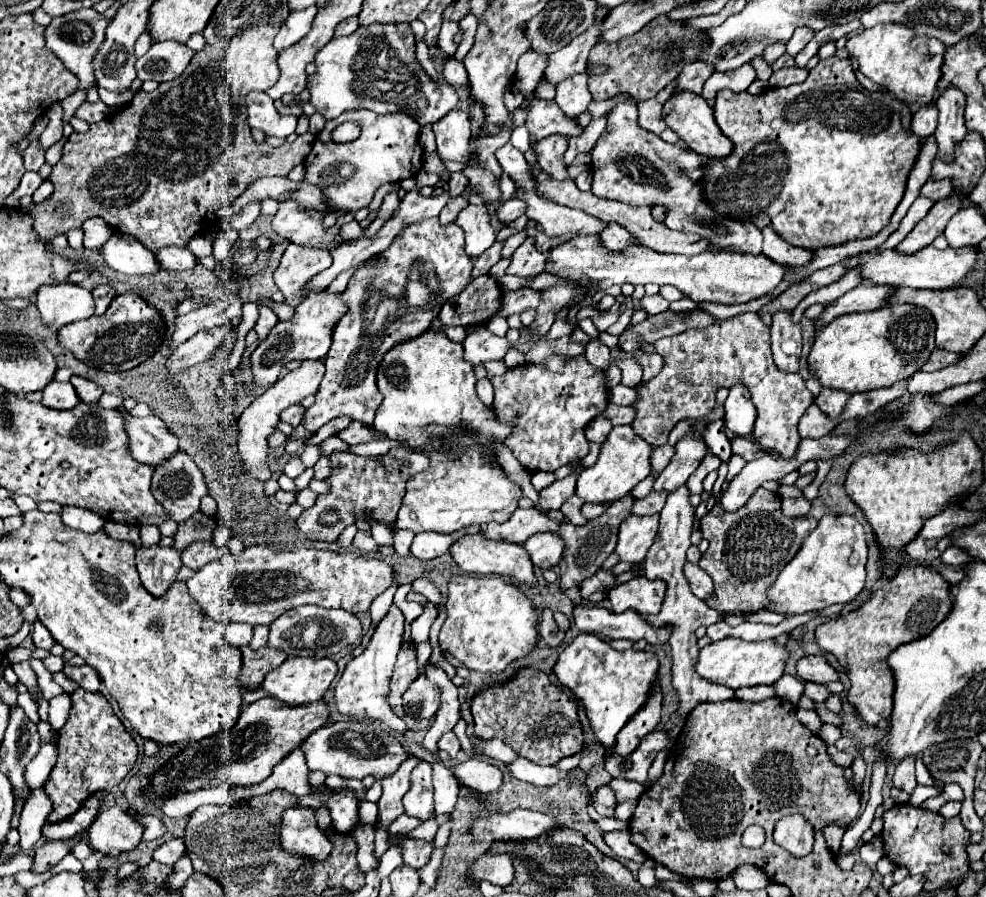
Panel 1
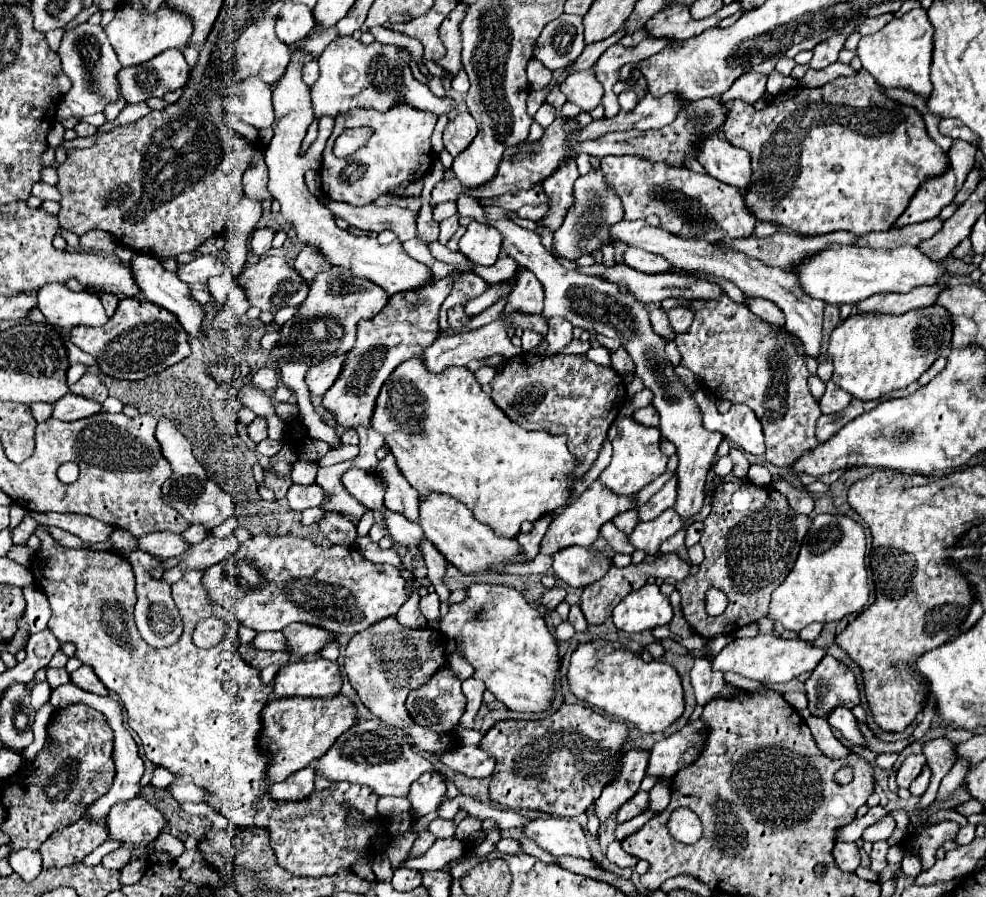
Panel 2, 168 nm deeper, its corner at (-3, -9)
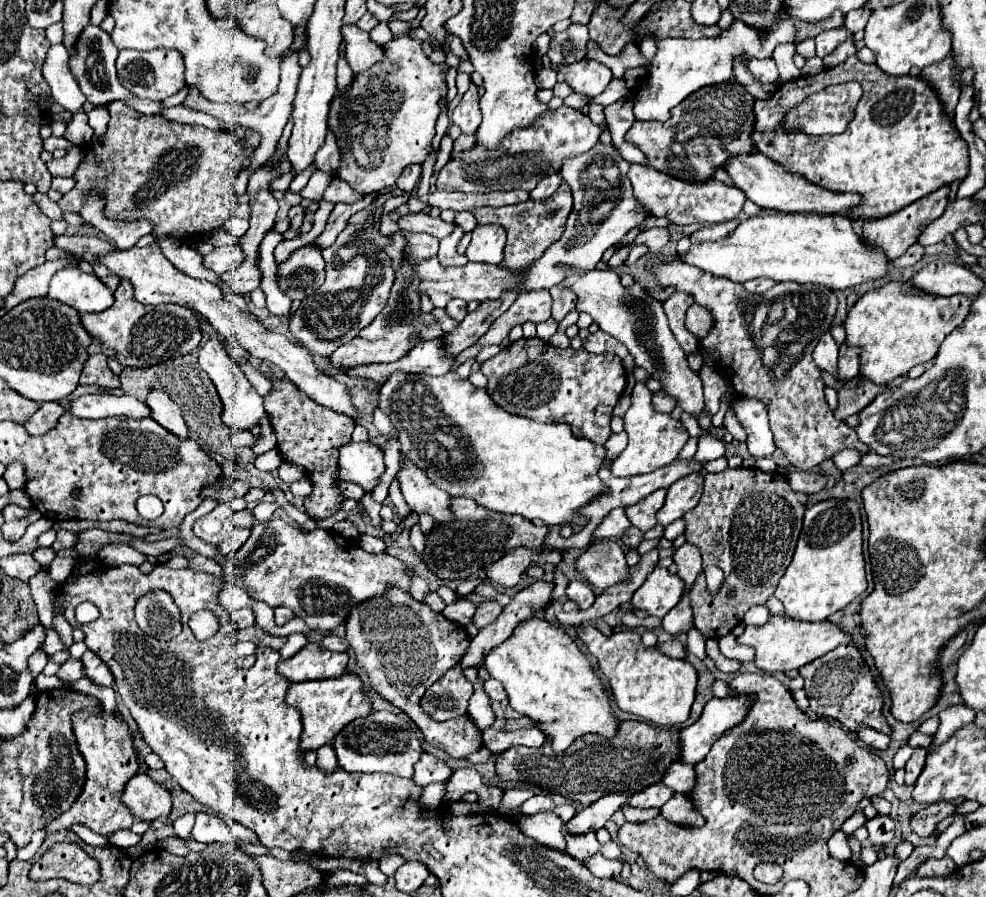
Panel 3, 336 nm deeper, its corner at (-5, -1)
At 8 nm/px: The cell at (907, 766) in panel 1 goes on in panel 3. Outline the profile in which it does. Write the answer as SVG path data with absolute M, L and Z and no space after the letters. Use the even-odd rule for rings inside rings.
M916 747L912 757L908 759L904 771L906 771L906 785L914 785L918 775L922 773L922 767L924 767L924 761L926 761L926 749L924 747Z

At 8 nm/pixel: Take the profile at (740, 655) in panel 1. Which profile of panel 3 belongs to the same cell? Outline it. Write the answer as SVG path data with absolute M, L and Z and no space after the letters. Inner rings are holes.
M770 615L770 621L762 627L746 627L740 637L736 637L740 645L748 645L756 651L754 655L754 665L766 673L776 673L776 671L792 671L800 669L802 665L822 657L824 653L832 651L834 647L848 643L850 637L838 629L838 625L832 625L828 621L822 623L806 623L806 621L796 621L790 617L778 617Z

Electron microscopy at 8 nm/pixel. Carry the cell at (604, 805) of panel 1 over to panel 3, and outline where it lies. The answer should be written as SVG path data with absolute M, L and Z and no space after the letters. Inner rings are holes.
M654 783L654 785L646 787L646 791L638 791L638 795L632 795L630 801L628 801L628 805L630 807L640 807L640 809L662 807L672 795L674 795L672 789L668 789L662 783Z

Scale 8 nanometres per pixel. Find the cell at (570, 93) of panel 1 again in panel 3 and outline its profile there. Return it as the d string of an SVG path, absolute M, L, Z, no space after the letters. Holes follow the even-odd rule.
M584 59L572 65L564 65L560 71L564 73L566 83L576 93L584 93L588 97L600 95L612 79L612 71L594 59Z

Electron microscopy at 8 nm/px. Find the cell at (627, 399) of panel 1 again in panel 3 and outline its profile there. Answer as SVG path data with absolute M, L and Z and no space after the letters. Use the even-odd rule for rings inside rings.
M740 397L734 401L734 415L748 433L746 445L752 457L770 457L772 455L772 431L768 425L766 407L752 397Z

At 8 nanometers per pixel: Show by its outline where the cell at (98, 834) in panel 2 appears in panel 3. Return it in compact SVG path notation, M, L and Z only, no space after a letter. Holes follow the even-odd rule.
M80 711L74 715L74 733L78 739L78 749L86 761L86 783L76 799L76 803L62 813L58 819L50 821L46 829L46 837L70 829L72 825L80 823L92 829L98 835L112 835L118 829L128 829L134 823L132 813L120 803L120 795L124 791L124 785L132 775L136 775L140 763L138 753L132 745L132 735L128 725L124 723L120 713L106 713L106 711Z

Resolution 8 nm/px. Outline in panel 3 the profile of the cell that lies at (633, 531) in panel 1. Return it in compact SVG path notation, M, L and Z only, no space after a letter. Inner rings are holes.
M690 473L682 479L678 479L676 483L672 483L668 487L666 503L656 515L658 523L662 527L668 527L672 521L684 517L686 511L696 507L700 501L700 495L702 495L702 485L704 485L702 473Z

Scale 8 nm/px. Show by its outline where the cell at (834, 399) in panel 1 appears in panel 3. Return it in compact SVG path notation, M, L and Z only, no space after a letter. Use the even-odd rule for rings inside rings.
M840 347L840 357L838 357L838 381L850 381L858 375L858 349L856 347Z

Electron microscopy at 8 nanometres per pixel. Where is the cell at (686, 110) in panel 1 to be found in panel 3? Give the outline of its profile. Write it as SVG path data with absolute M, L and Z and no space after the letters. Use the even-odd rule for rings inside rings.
M752 151L750 155L732 155L724 169L738 189L746 193L746 197L760 205L762 209L778 209L778 211L824 211L824 213L846 213L850 207L858 205L860 197L854 193L832 193L822 187L814 187L802 175L788 173L782 165L774 163L762 153Z

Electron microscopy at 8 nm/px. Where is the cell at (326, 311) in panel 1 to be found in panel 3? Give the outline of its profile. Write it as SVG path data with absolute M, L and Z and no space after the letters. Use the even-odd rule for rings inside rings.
M348 225L336 239L334 245L322 251L326 261L326 281L314 295L306 297L298 311L290 315L290 333L302 343L310 353L328 357L342 343L354 339L366 323L386 307L386 299L390 297L390 287L394 283L394 271L390 267L390 259L378 247L384 247L388 239L372 227L360 229L360 225Z

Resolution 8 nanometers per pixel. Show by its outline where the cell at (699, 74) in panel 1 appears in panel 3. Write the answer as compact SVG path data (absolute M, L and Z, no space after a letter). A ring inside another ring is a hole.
M558 107L556 111L544 111L536 123L524 129L512 131L498 149L486 151L472 147L460 153L456 159L446 163L436 179L438 191L464 191L464 193L486 193L496 189L526 189L532 191L538 181L546 175L558 173L566 155L582 155L598 143L604 127L592 123L588 115L582 115L572 107Z

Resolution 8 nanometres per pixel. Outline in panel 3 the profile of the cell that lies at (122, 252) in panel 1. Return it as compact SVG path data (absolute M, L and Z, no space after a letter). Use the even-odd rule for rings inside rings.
M194 311L194 315L196 315L196 319L198 319L200 331L210 335L208 341L204 343L204 347L200 349L198 363L200 363L200 367L208 373L208 377L214 381L214 385L216 385L216 389L218 389L218 393L220 393L220 399L222 399L222 403L224 403L224 415L222 415L222 419L224 419L224 423L230 427L232 433L238 433L238 431L242 431L242 429L250 429L254 423L258 423L258 421L266 415L264 405L262 405L264 399L254 391L254 387L252 387L250 381L244 377L244 373L232 363L232 359L230 359L230 355L228 355L228 351L226 351L226 345L224 345L224 341L222 341L222 337L214 333L214 329L210 327L210 323L206 323L206 319L202 319L202 315L198 315L196 311Z

